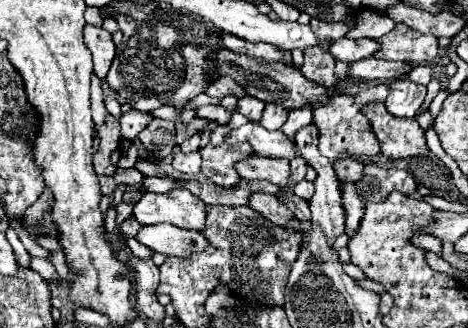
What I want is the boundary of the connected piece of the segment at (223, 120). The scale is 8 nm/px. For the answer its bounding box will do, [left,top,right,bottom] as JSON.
[197,105,231,124]

